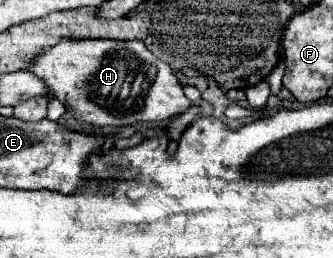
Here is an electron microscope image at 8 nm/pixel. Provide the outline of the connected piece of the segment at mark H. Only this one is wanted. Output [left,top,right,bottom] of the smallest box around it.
[27,37,191,125]

